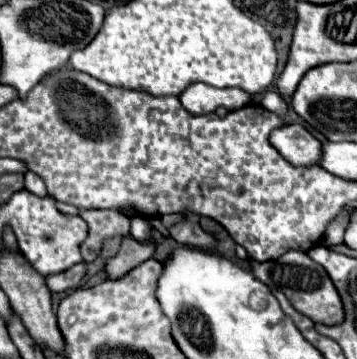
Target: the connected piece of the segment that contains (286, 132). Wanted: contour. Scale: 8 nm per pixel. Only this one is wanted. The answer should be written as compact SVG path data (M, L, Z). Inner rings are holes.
M289 124L289 126L275 128L269 136L269 142L293 166L319 164L321 142L313 138L301 124Z

